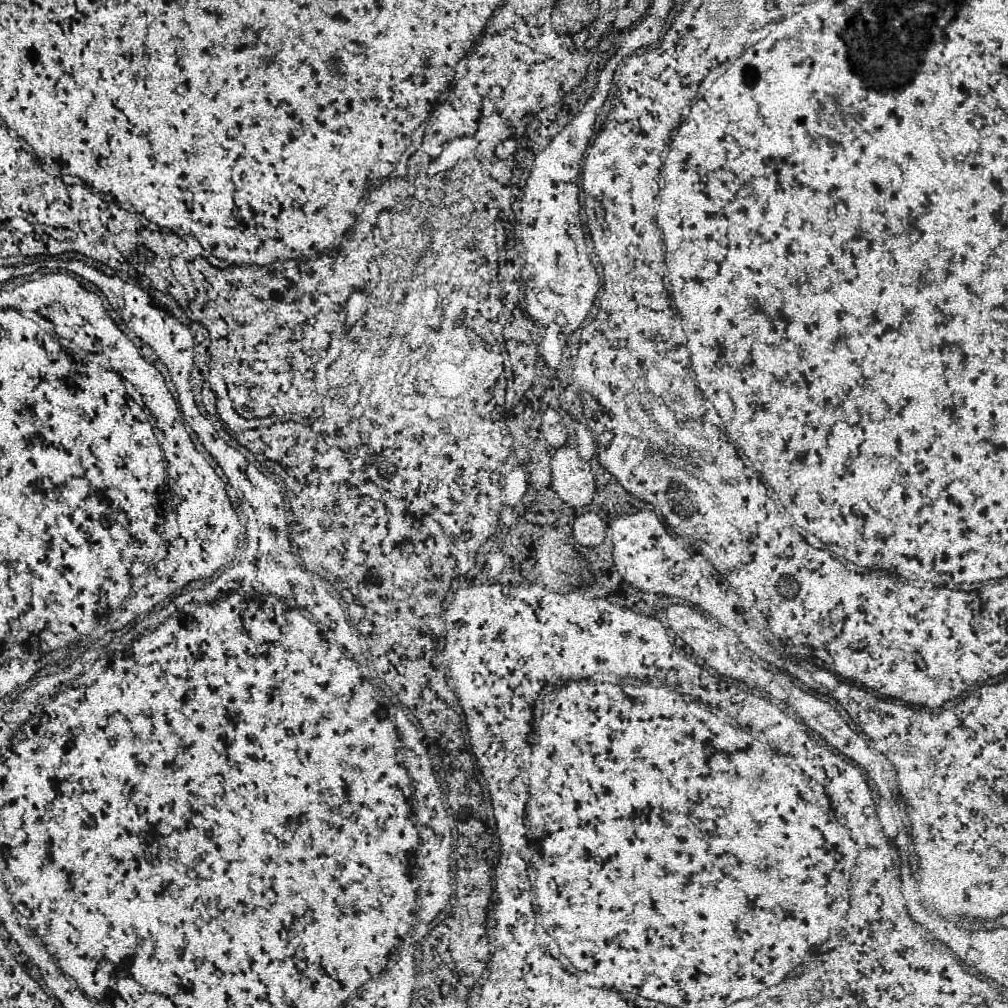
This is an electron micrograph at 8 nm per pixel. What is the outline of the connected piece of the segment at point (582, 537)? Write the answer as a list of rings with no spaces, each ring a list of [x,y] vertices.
[[[586,512],[578,516],[572,530],[574,530],[574,540],[582,546],[594,548],[604,540],[604,526],[596,512]]]

